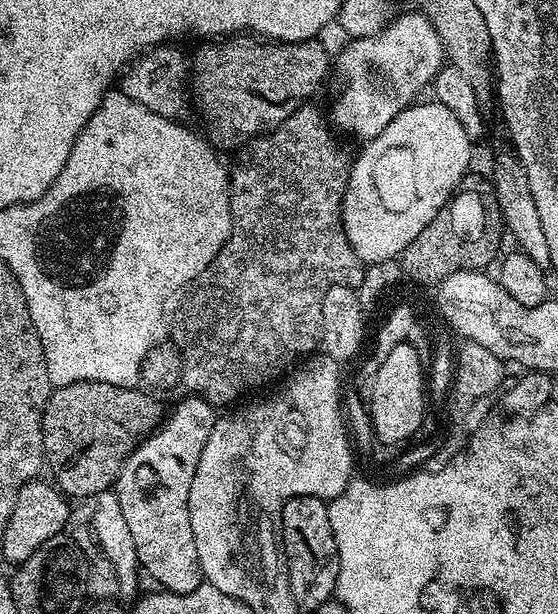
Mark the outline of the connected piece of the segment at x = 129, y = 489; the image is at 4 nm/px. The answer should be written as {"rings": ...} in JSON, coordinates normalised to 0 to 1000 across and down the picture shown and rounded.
{"rings":[[[332,645],[305,678],[301,673],[281,699],[231,738],[206,787],[253,927],[271,932],[287,959],[305,967],[349,964],[364,946],[342,866],[339,809],[349,756],[357,756],[364,723],[371,723],[391,679],[371,651]]]}

